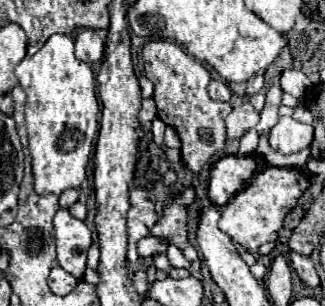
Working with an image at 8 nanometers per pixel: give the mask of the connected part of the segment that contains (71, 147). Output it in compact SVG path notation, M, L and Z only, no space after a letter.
M52 34L46 44L16 66L16 78L26 92L26 128L32 156L34 190L60 196L68 188L80 188L86 176L92 144L98 134L98 100L94 72L76 60L74 40Z

